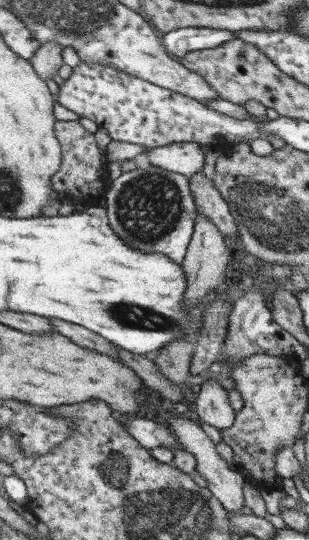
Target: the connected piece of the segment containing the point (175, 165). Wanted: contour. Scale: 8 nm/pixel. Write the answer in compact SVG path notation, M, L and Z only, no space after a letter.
M192 142L174 143L150 150L149 162L164 170L192 177L200 173L206 164L204 149L209 149L209 146Z

